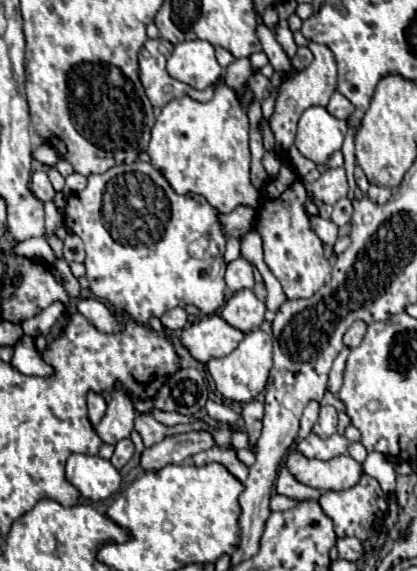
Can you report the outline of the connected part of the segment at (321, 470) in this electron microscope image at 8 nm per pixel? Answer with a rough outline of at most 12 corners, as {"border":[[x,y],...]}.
{"border":[[293,451],[285,465],[319,491],[349,489],[361,465],[349,455],[317,461]]}

